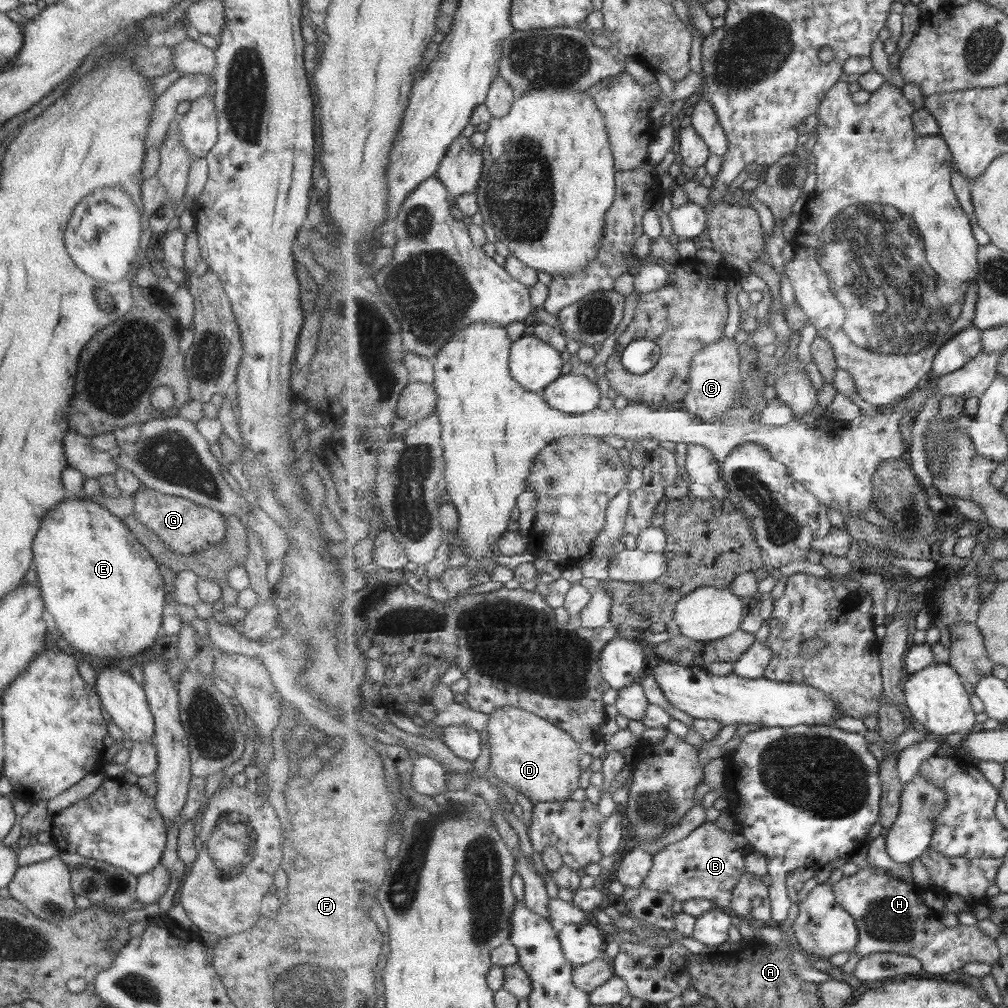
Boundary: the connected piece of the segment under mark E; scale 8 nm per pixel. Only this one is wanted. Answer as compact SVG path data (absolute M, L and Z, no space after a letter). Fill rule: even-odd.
M82 496L60 501L43 516L41 524L34 532L31 543L32 565L36 572L37 585L40 590L45 608L54 619L54 624L62 643L68 643L74 650L97 658L125 658L133 656L157 641L162 634L161 617L163 612L163 596L166 593L165 584L156 560L147 552L147 549L135 538L135 535L122 523L120 517L109 512L104 506L95 504L91 500L83 500Z

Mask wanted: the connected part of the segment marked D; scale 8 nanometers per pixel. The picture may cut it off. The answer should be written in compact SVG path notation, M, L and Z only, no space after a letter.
M503 705L496 707L489 715L486 730L490 744L489 766L494 776L511 787L515 786L518 792L529 798L533 804L569 800L571 794L579 788L579 778L581 778L579 759L582 757L583 751L579 747L579 742L565 732L565 729L545 720L545 717L522 708Z

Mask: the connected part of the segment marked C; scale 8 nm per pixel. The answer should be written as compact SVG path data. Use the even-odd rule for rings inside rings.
M723 337L697 352L691 367L691 388L684 404L688 412L705 423L721 423L721 417L741 398L741 354L739 344L731 337Z

